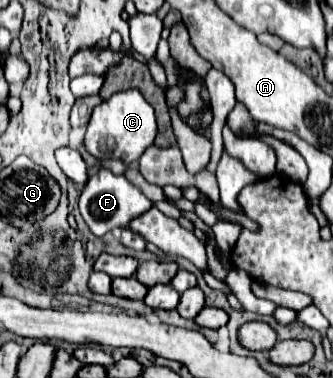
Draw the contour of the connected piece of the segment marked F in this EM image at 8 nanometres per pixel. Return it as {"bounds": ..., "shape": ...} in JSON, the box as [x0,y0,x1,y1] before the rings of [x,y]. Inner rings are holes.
{"bounds":[79,168,153,236],"shape":[[[101,168],[97,176],[89,178],[79,198],[79,212],[95,236],[105,236],[115,228],[127,228],[131,218],[137,218],[137,214],[145,214],[151,206],[153,202],[147,200],[137,186],[133,186],[125,176],[115,176],[107,168]]]}

